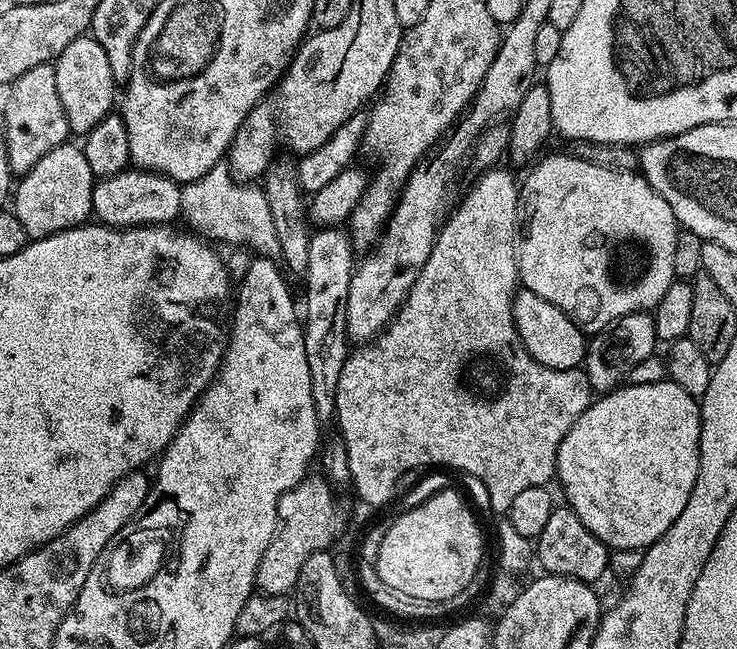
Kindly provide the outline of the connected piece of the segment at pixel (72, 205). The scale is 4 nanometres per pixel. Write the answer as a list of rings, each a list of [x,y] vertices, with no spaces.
[[[65,142],[54,146],[50,154],[45,154],[39,162],[19,177],[14,188],[14,195],[10,200],[11,211],[15,212],[18,222],[26,226],[26,234],[32,240],[40,240],[44,236],[53,236],[67,228],[76,228],[79,224],[85,223],[92,216],[92,185],[94,177],[86,162],[86,154],[79,143]]]

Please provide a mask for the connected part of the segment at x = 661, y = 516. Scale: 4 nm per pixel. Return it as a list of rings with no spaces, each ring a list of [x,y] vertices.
[[[671,378],[649,384],[629,384],[597,395],[578,422],[570,426],[566,438],[558,446],[555,479],[560,480],[567,507],[582,518],[582,526],[590,530],[608,549],[649,548],[682,514],[690,502],[690,490],[698,478],[700,461],[700,405],[697,397],[686,394]]]

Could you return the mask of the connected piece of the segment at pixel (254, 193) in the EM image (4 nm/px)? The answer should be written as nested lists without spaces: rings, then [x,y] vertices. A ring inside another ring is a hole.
[[[221,162],[194,182],[183,185],[180,193],[180,216],[189,229],[212,242],[225,240],[228,244],[245,244],[253,248],[253,253],[269,258],[280,256],[278,230],[274,230],[268,199],[259,183],[237,180],[227,163]]]

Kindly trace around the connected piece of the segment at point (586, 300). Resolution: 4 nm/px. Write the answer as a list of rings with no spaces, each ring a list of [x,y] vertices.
[[[575,154],[543,156],[527,169],[528,177],[522,180],[519,283],[534,290],[538,298],[558,306],[585,334],[601,332],[610,322],[631,312],[656,308],[662,302],[662,294],[677,279],[674,246],[678,225],[666,198],[636,172],[602,170],[602,166],[594,166]]]

